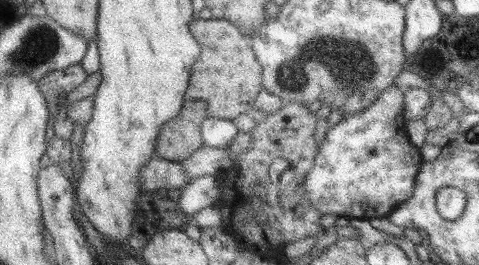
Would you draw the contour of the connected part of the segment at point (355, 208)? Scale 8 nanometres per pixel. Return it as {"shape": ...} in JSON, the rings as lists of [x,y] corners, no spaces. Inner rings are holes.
{"shape":[[[392,84],[372,104],[342,116],[338,123],[327,128],[326,135],[317,145],[314,163],[304,177],[304,196],[313,210],[322,215],[369,220],[387,217],[400,202],[412,196],[414,179],[422,160],[419,147],[414,146],[405,133],[405,121],[402,117],[403,90]]]}

